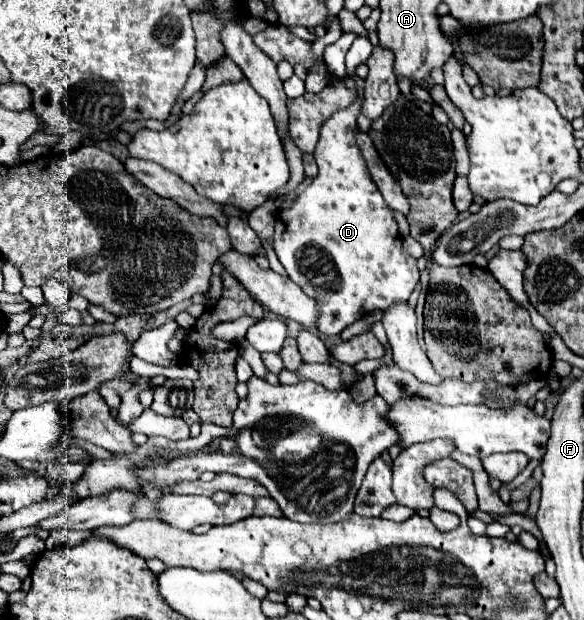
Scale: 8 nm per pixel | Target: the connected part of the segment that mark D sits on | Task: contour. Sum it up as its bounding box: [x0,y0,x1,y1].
[275,38,419,336]

